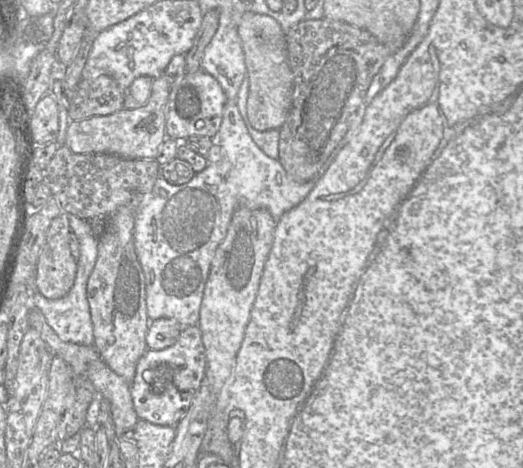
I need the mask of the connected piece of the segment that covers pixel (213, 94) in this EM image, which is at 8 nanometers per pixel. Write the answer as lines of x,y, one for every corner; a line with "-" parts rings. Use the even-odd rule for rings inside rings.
199,70
185,73
170,87
166,105
166,136
172,139
187,139
189,136
205,136
212,139
222,122
226,95
217,80

